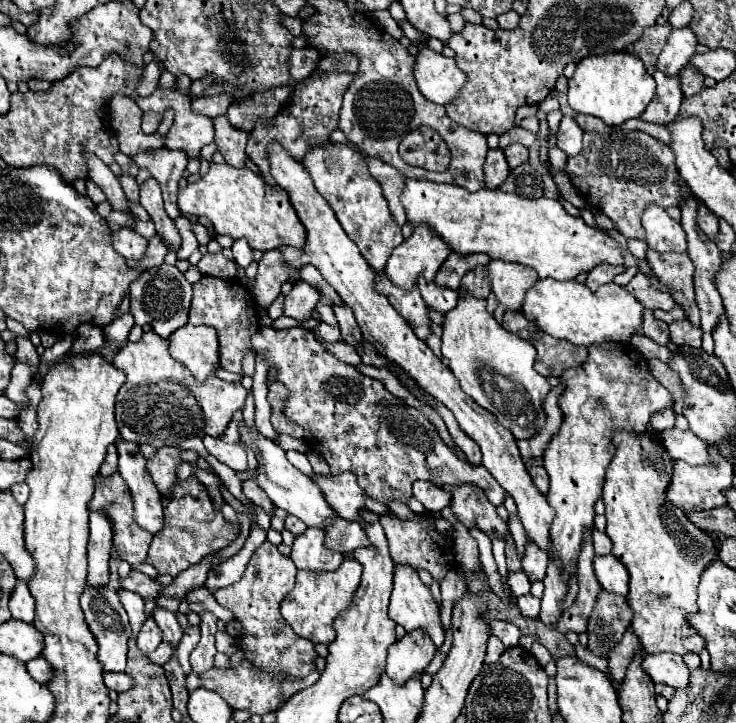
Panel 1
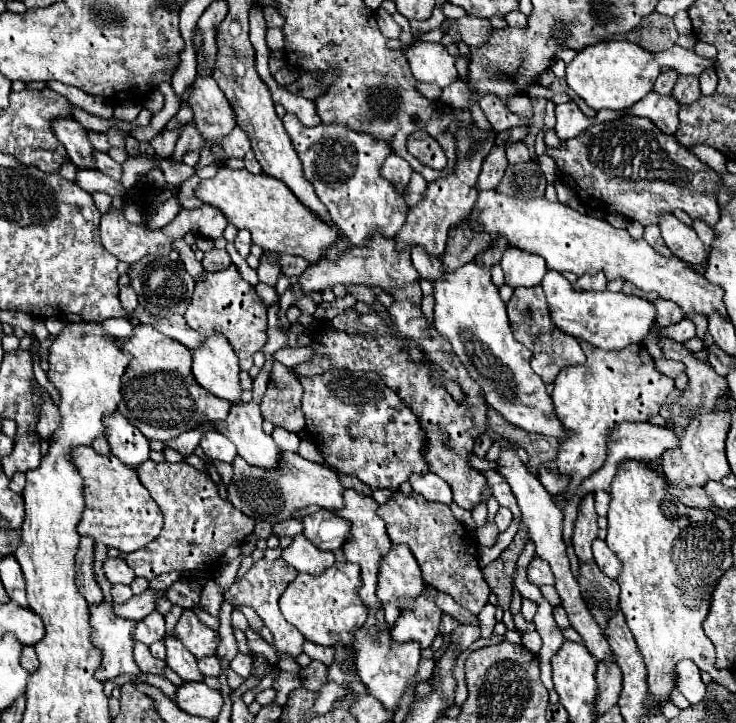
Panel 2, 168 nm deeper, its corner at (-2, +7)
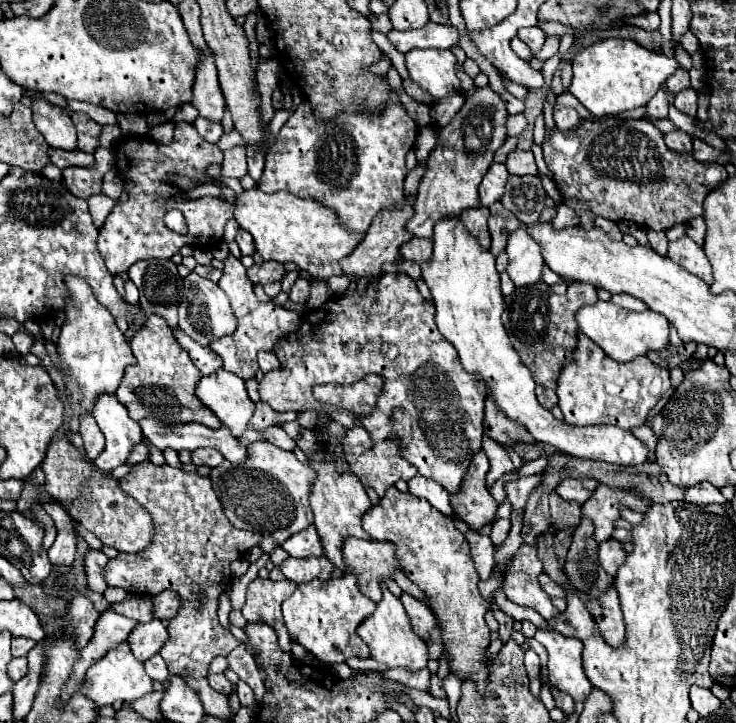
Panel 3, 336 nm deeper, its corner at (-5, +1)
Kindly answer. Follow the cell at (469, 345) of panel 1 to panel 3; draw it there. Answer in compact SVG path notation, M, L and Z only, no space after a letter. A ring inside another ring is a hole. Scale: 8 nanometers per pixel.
M459 217L437 223L433 229L433 255L429 263L421 263L421 271L437 307L435 321L439 333L453 343L465 371L481 375L489 387L489 395L493 395L497 407L505 411L509 419L525 425L537 441L549 443L567 455L599 459L625 467L647 461L647 447L629 431L613 425L573 427L565 421L557 421L551 411L539 405L535 397L533 375L521 363L501 323L505 303L499 287L499 273L495 269L495 255L491 255L489 249L483 249L477 239L473 239Z

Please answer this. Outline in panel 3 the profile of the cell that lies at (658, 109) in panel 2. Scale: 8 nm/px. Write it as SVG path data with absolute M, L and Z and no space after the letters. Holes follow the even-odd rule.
M675 131L675 133L667 133L665 135L665 143L671 151L677 151L677 153L691 153L693 149L693 139L685 133L685 131Z

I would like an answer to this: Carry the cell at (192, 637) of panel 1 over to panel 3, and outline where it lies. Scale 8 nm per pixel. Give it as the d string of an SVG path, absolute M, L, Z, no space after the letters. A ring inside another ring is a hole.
M143 461L119 481L119 487L149 511L155 531L151 545L145 551L119 553L115 559L109 559L103 569L103 579L107 585L121 587L135 595L157 595L165 589L175 591L181 605L177 615L169 621L169 639L159 655L165 659L171 675L189 675L195 679L207 677L209 663L215 657L227 657L241 645L225 627L221 627L217 619L217 599L231 581L231 561L243 557L241 547L258 545L262 535L235 529L229 519L225 519L209 477Z

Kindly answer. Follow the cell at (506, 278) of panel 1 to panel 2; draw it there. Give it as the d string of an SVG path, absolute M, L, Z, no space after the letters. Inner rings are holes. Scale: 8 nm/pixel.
M508 247L504 251L500 267L504 269L506 285L510 285L512 289L540 285L546 273L546 261L542 261L542 257L520 251L516 247Z

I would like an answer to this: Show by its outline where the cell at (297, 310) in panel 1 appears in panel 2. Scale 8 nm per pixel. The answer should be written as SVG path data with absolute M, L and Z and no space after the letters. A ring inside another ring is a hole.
M374 233L374 237L364 245L364 247L350 247L336 263L328 261L328 259L320 259L314 265L310 265L300 277L298 283L302 287L302 297L298 299L298 309L302 313L312 315L316 311L316 305L310 297L312 291L324 291L328 287L334 287L338 283L350 285L350 283L360 283L360 285L370 285L370 287L380 287L382 291L390 291L396 287L406 287L406 285L418 285L420 283L420 275L414 269L412 261L410 261L410 249L404 251L396 251L394 249L394 241L382 237L380 233Z

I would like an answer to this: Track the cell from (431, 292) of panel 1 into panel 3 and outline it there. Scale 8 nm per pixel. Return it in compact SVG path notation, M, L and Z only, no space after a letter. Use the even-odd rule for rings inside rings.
M411 239L409 243L401 245L401 255L409 261L415 261L415 263L429 261L431 253L433 253L433 247L431 247L429 239Z

